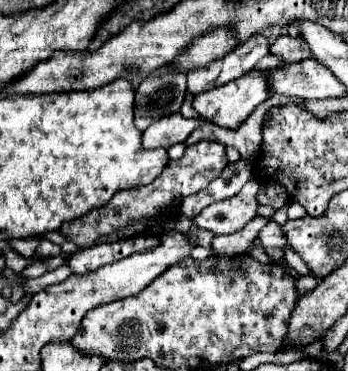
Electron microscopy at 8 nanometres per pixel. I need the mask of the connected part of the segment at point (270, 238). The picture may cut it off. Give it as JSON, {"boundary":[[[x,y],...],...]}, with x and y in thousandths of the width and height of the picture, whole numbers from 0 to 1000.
{"boundary":[[[773,596],[750,628],[744,628],[744,644],[761,666],[802,666],[802,671],[819,671],[825,666],[825,644],[813,644],[813,612],[790,596]]]}

